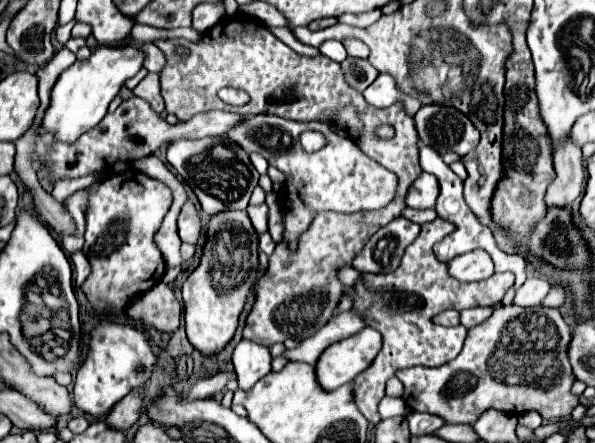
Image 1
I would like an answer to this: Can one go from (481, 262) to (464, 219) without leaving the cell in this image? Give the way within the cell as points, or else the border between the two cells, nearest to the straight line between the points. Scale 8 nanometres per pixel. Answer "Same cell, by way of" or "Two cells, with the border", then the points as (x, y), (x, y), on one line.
Two cells, with the border (448, 263), (457, 256), (462, 256), (476, 249), (483, 249), (491, 255), (496, 273)

